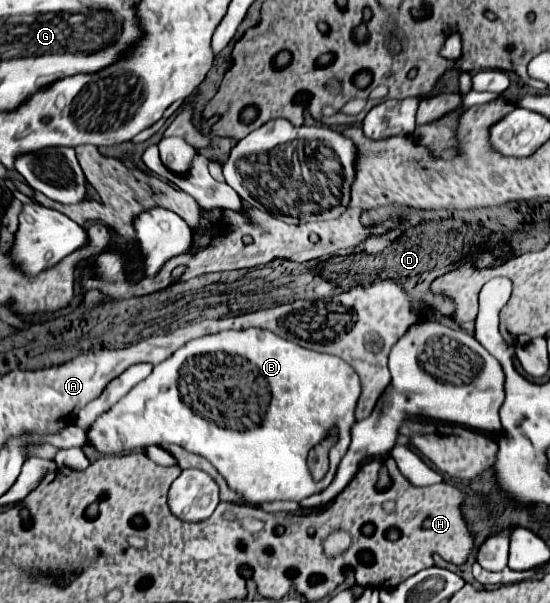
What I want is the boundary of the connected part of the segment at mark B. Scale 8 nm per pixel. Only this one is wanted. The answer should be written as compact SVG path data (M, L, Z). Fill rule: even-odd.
M260 328L226 330L192 340L168 360L156 364L146 380L136 384L112 410L104 412L90 426L88 438L90 444L104 454L126 454L160 442L178 444L210 460L226 478L228 486L240 492L248 504L256 506L272 500L298 502L322 492L332 482L338 462L350 448L350 430L356 422L354 410L360 394L362 386L356 370L338 356L302 348ZM248 400L260 408L248 408ZM332 428L338 428L338 442L330 448L330 470L322 480L314 480L308 468L308 452L320 444Z

